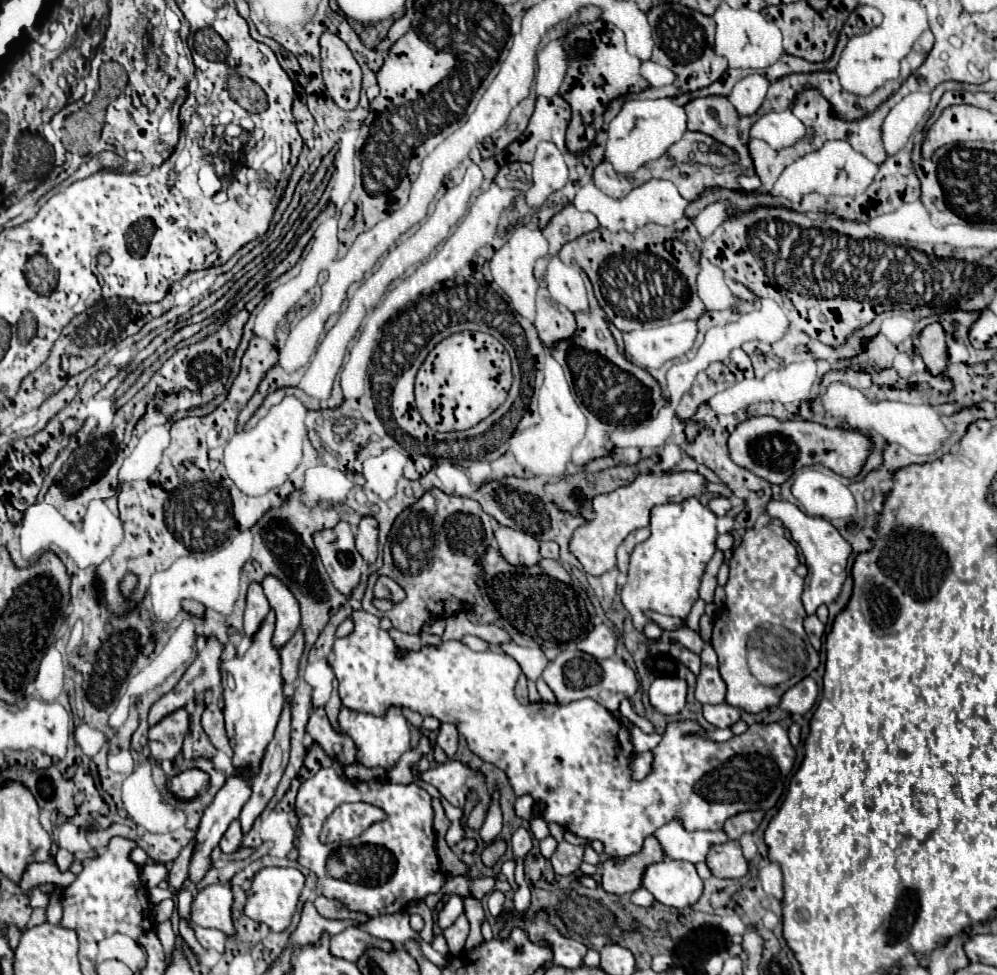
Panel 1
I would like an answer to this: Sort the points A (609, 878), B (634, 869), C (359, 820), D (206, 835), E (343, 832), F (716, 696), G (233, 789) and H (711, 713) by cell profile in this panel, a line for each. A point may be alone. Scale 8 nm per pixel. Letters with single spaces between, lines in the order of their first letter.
A B
C E
D G
F
H

